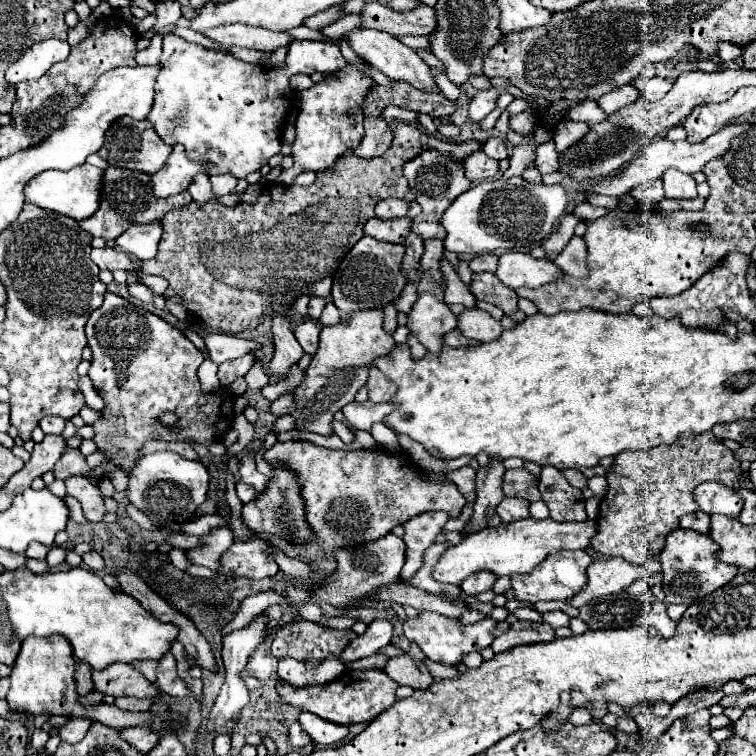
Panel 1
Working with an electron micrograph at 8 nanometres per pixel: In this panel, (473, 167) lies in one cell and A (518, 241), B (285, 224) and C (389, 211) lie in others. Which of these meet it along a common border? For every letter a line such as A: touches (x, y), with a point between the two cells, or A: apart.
A: touches (486, 178)
B: touches (471, 153)
C: apart

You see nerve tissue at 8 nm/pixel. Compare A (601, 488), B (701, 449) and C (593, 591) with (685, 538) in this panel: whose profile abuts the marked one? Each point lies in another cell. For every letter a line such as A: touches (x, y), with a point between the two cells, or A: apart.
A: apart
B: touches (664, 541)
C: touches (659, 564)

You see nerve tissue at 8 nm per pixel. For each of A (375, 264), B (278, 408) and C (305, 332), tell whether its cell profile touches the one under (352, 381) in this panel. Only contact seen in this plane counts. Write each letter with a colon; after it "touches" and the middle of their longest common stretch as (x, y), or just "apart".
A: touches (364, 309)
B: touches (295, 402)
C: touches (318, 340)

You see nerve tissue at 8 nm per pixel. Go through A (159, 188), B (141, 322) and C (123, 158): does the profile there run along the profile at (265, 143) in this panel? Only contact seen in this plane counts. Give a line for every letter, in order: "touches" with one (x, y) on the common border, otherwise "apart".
A: touches (194, 158)
B: apart
C: touches (158, 133)

